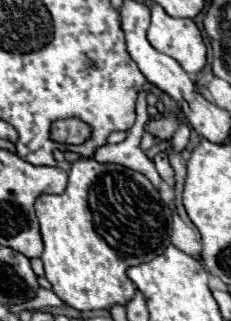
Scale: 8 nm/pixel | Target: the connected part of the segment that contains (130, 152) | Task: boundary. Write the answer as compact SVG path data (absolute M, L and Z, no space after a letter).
M142 90L138 94L138 100L136 100L136 124L134 128L128 130L128 136L124 142L120 144L106 144L102 148L98 148L94 152L94 160L100 162L100 164L106 164L106 162L114 162L114 164L122 164L130 170L136 170L140 174L144 174L154 186L160 184L160 174L156 172L152 160L148 160L148 156L144 154L144 150L140 148L140 138L144 134L144 124L148 120L148 112L146 112L146 92Z

